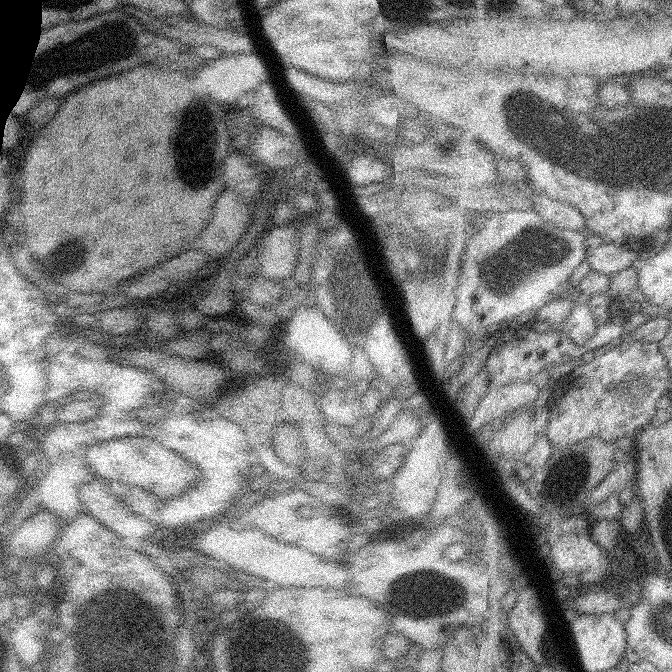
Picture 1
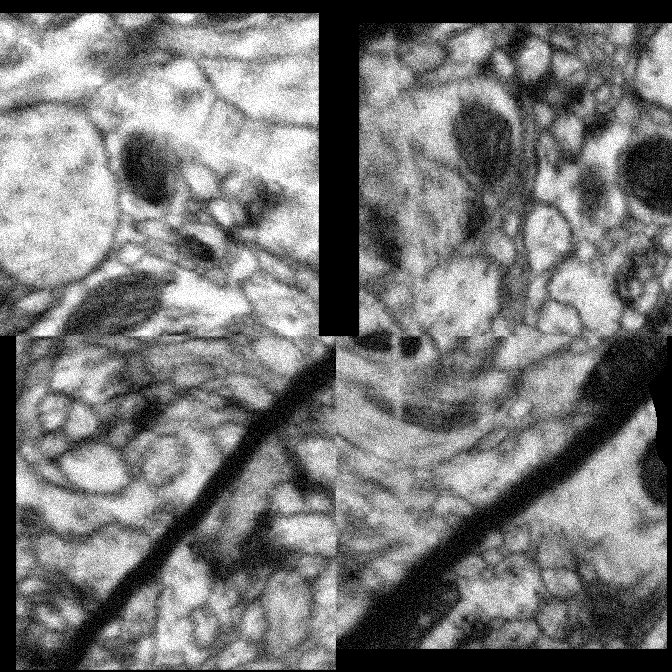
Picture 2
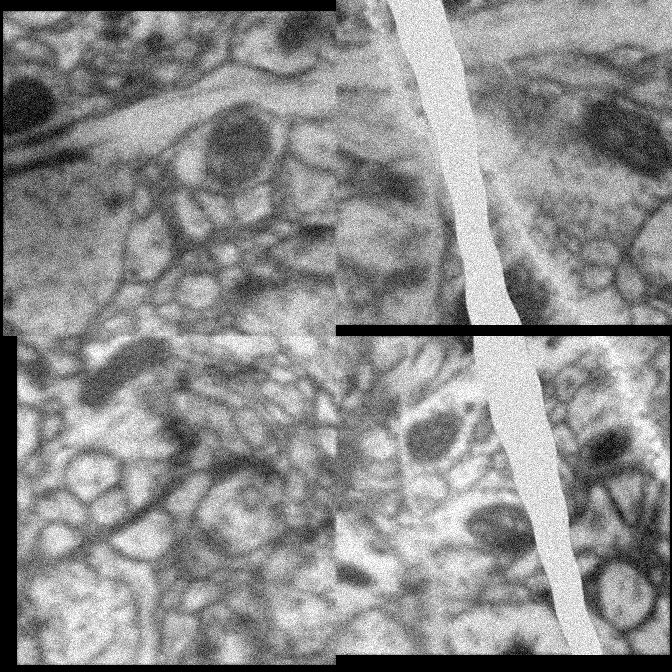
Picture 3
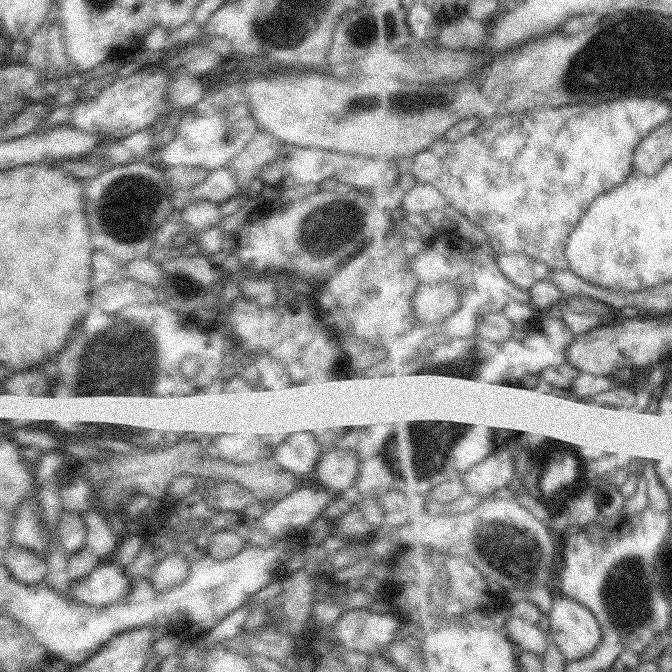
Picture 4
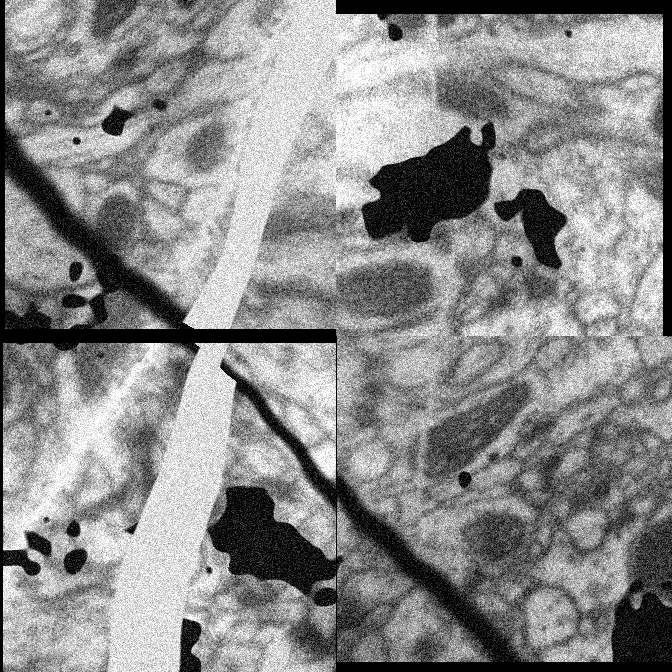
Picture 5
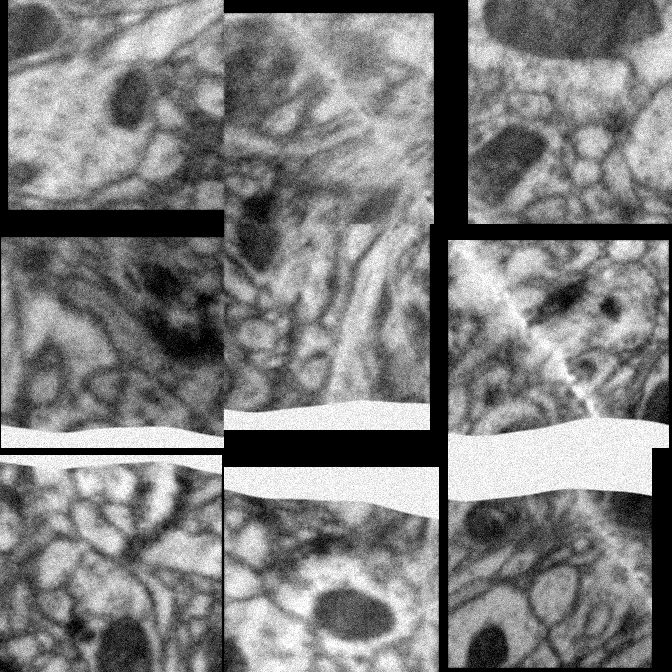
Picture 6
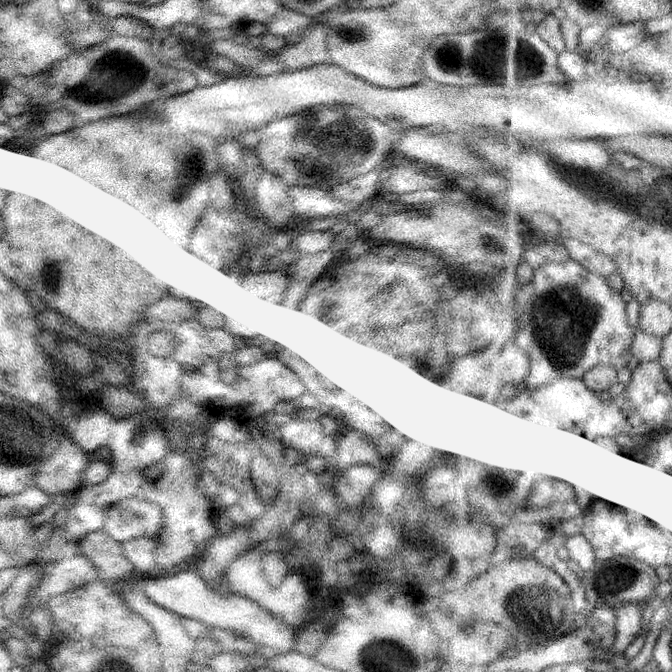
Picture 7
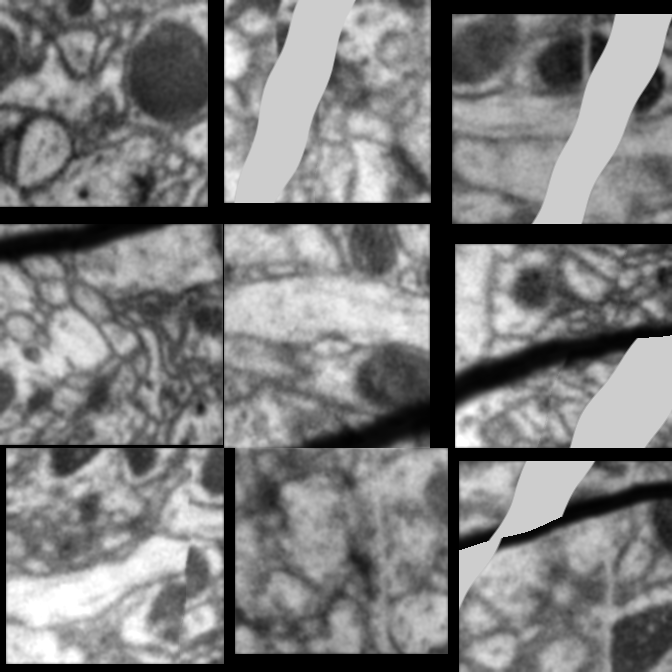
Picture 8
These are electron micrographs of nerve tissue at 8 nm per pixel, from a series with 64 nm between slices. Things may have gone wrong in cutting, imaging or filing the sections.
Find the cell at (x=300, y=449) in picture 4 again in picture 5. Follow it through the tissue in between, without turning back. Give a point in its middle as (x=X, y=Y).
(x=325, y=463)

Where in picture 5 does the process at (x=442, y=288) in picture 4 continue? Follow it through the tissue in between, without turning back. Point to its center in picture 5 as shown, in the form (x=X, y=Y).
(x=477, y=361)

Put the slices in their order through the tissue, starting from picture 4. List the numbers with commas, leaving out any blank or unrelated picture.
4, 2, 5, 8, 3, 7, 6, 1

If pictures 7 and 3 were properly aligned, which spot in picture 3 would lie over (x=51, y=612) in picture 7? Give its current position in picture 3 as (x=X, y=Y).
(x=37, y=595)

